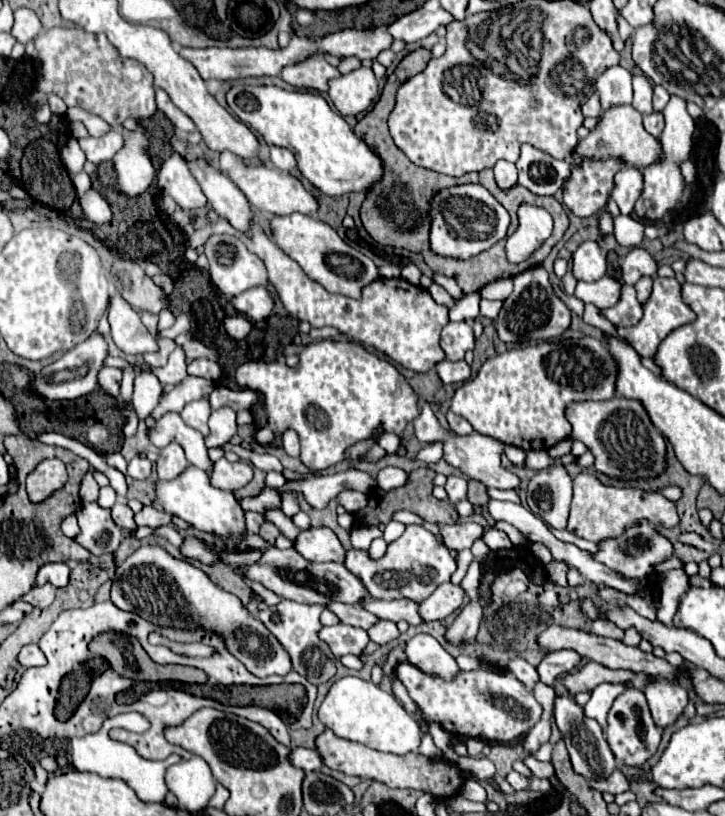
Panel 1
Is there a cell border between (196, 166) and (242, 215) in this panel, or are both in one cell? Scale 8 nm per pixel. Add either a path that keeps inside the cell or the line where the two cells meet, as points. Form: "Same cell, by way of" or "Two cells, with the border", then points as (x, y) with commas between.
Same cell, by way of (211, 178)

